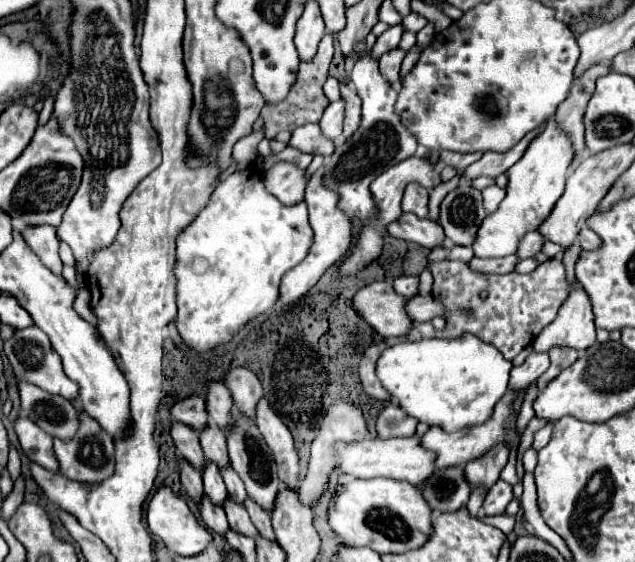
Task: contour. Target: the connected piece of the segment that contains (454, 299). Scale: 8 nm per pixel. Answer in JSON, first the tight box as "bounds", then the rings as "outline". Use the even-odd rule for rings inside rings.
{"bounds":[431,259,569,361],"outline":[[[443,259],[435,265],[431,265],[431,271],[433,271],[433,279],[435,279],[431,295],[443,305],[447,325],[457,325],[457,335],[469,331],[475,337],[479,337],[481,341],[495,345],[509,361],[515,355],[519,355],[527,345],[531,345],[543,327],[547,327],[551,321],[555,321],[559,307],[569,297],[569,289],[567,289],[569,283],[565,277],[565,267],[557,259],[549,259],[541,265],[537,265],[537,269],[527,275],[519,275],[519,273],[481,275],[481,273],[471,271],[465,263],[451,261],[451,259]]]}

